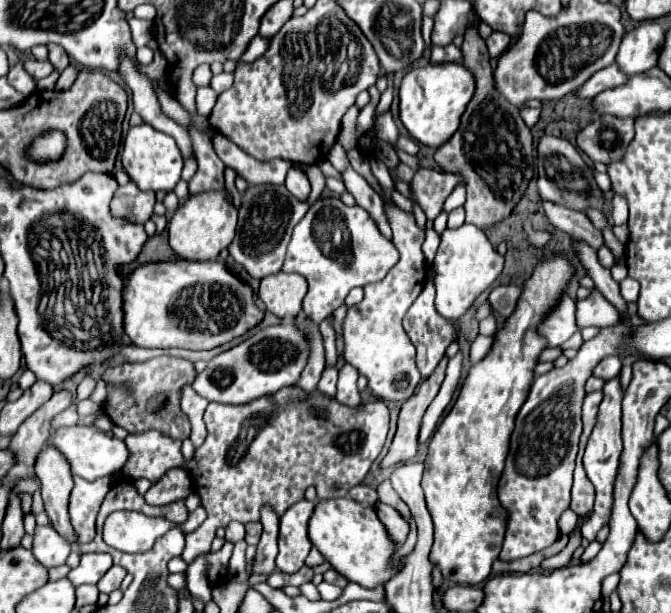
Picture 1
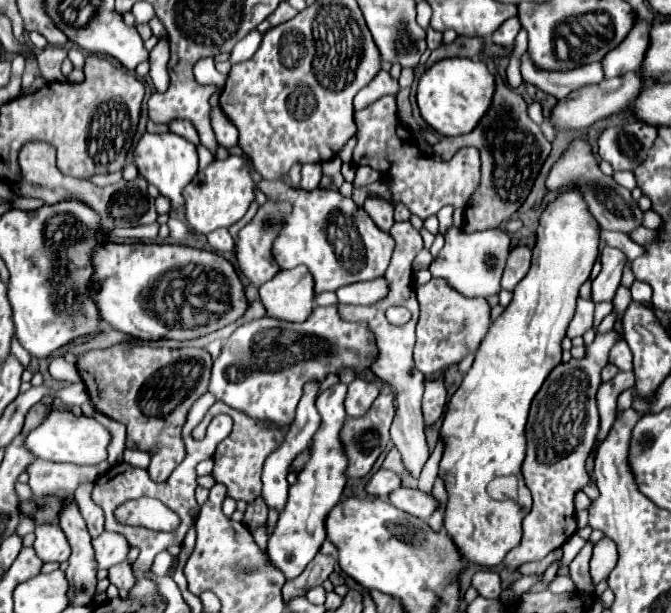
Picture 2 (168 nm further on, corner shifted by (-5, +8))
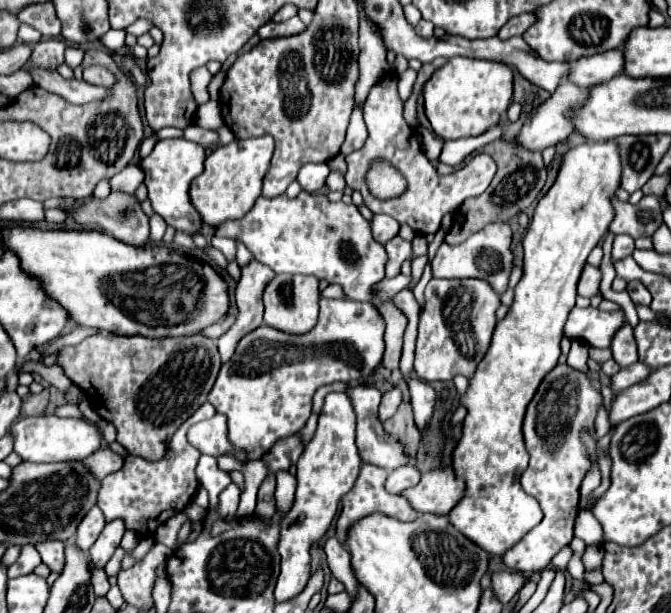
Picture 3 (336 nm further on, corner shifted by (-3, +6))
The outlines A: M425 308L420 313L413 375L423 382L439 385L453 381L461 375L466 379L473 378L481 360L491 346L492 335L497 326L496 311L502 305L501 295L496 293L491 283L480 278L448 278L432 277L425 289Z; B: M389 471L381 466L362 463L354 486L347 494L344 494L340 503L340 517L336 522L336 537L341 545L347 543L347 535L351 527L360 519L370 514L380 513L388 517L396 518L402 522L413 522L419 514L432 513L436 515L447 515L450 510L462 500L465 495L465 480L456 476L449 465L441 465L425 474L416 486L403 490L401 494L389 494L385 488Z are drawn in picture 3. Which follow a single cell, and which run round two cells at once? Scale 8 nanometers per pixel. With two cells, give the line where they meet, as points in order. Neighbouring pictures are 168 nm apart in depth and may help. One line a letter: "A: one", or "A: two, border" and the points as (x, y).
A: one
B: two, border (400, 494), (409, 503), (419, 513)

